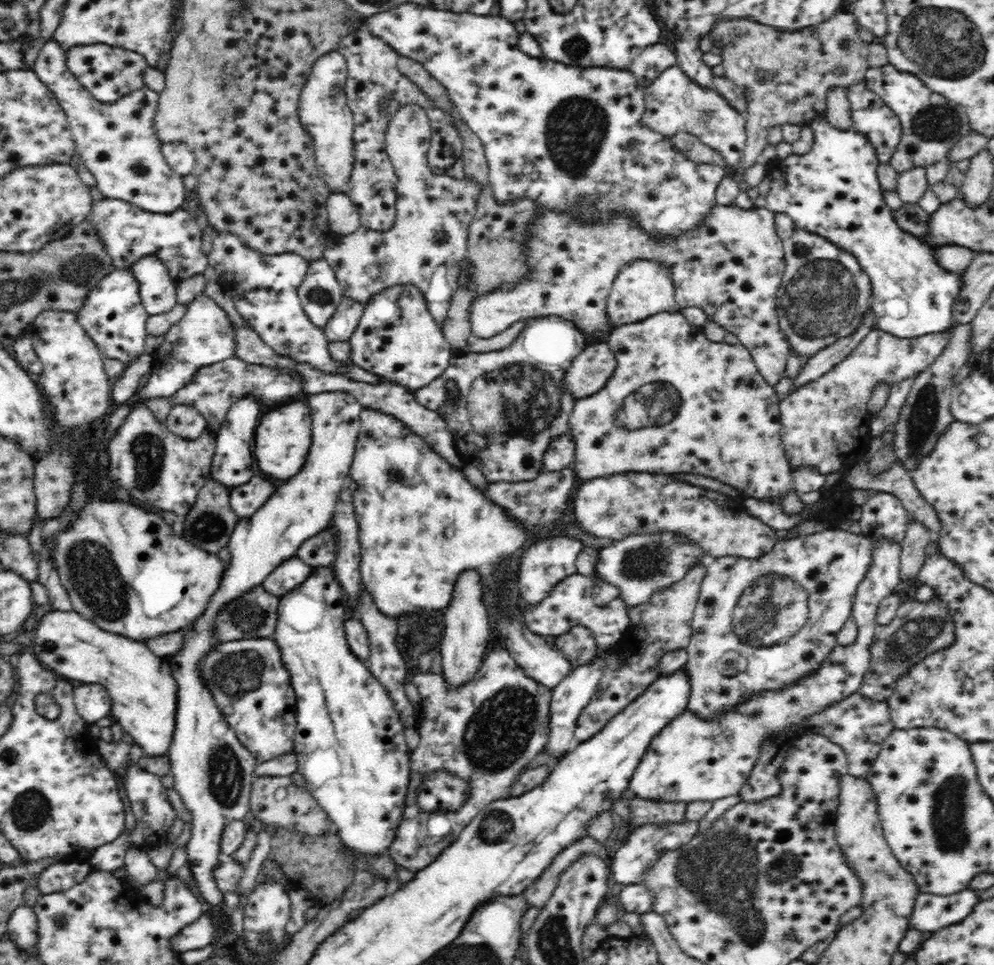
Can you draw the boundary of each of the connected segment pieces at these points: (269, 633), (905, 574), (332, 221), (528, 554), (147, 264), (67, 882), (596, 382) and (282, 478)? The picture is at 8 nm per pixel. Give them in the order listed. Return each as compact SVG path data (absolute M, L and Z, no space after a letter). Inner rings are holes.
M262 585L255 586L244 595L238 596L234 601L220 608L215 617L215 628L212 635L220 644L244 639L261 639L273 637L276 628L277 608L280 598L270 594Z
M909 522L901 544L900 580L914 580L926 558L923 558L925 548L929 544L931 532L924 525Z
M344 192L328 196L326 212L332 236L346 236L362 226L358 209Z
M552 537L552 540L540 540L536 544L532 544L526 552L521 552L520 566L518 566L517 584L520 593L520 607L535 607L540 604L552 590L560 582L560 580L573 575L577 572L576 559L581 553L584 545L580 541L570 539L568 537Z
M143 256L130 269L149 316L166 314L177 305L177 283L168 275L168 269L160 259Z
M55 863L38 876L37 888L40 895L64 892L81 884L92 871L89 864L62 864Z
M607 342L587 344L568 367L564 385L576 399L594 396L612 380L616 365Z
M294 401L268 414L262 414L261 418L255 430L254 455L258 460L258 468L266 474L266 478L274 478L275 483L285 482L300 472L312 446L312 420L309 407L304 402Z

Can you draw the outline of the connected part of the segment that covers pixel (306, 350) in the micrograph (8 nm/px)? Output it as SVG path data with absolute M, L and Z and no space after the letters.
M220 233L213 240L209 251L209 266L219 275L219 282L235 302L241 318L247 320L261 339L279 355L293 358L296 362L311 364L326 373L342 374L358 382L376 383L376 375L350 364L340 367L328 353L328 342L323 328L316 327L305 314L299 286L309 268L309 261L294 253L264 255L244 245L236 235Z

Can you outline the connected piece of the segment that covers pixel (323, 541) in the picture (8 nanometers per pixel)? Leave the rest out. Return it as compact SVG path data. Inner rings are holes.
M328 528L305 540L295 556L312 568L332 566L336 554L336 535L332 528Z

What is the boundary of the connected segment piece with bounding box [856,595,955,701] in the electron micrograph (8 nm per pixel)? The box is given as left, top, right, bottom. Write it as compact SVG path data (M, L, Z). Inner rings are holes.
M936 595L928 596L928 600L920 600L920 596L908 596L908 600L899 604L891 623L875 628L869 642L870 662L856 694L875 701L886 701L892 696L892 684L900 676L908 674L928 655L950 647L952 640L955 640L955 625L952 624L951 612L948 612L944 600Z

